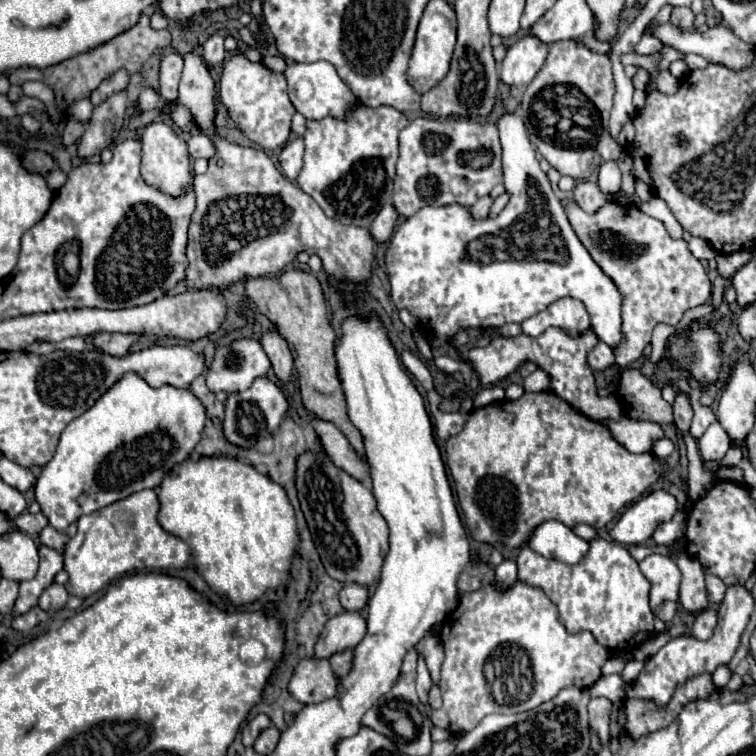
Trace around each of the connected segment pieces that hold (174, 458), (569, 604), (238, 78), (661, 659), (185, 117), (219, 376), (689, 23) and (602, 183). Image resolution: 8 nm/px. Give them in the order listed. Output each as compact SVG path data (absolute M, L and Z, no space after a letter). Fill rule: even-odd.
M126 372L94 402L94 406L72 420L62 432L54 458L42 468L42 474L34 486L42 512L56 530L66 530L68 524L76 522L84 514L92 514L104 506L124 500L134 492L160 486L162 478L170 474L174 466L192 456L192 450L200 442L204 420L204 404L188 388L176 388L170 384L152 388L136 372Z
M594 538L578 564L550 560L524 546L516 562L520 566L518 578L544 588L546 596L558 606L560 620L568 632L588 630L610 652L620 652L620 646L630 650L654 632L654 616L648 606L650 584L622 544Z
M234 54L224 64L218 98L226 106L230 120L258 146L272 146L272 150L276 150L288 142L290 120L296 108L288 98L284 74L264 68L262 62L250 62L244 54Z
M732 584L726 588L724 600L718 608L718 626L714 630L714 636L710 640L696 640L692 636L682 636L682 638L672 638L666 646L662 646L652 658L646 660L640 676L628 686L628 696L632 698L650 698L656 700L660 706L666 704L672 698L672 692L678 684L684 680L704 674L704 672L714 672L720 664L728 664L732 656L736 654L740 646L740 636L750 620L750 614L754 610L754 596L750 590L746 590L744 584Z
M176 106L176 110L170 114L170 118L174 120L174 124L182 130L190 130L194 128L194 122L192 122L192 116L190 112L184 108L184 106Z
M252 338L236 340L216 348L206 382L212 392L244 392L256 378L266 376L268 370L270 360L260 342Z
M674 8L670 16L672 24L680 24L680 28L694 28L694 12L690 8Z
M616 162L602 164L598 170L598 188L606 194L612 196L616 190L620 190L620 168Z

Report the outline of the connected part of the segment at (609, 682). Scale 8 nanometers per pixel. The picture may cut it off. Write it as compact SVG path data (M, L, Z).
M610 674L606 678L600 678L592 688L592 696L604 696L612 702L618 702L626 696L626 682L622 680L622 674Z

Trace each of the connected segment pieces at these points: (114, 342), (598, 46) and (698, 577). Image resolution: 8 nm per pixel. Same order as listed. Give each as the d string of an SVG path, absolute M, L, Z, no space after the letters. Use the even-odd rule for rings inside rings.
M96 334L92 338L92 344L96 348L100 348L104 354L108 356L124 356L128 352L128 348L138 340L138 336L128 336L128 334Z
M584 36L579 38L578 40L582 42L586 47L597 53L608 54L611 50L609 43L600 42L593 36Z
M682 554L676 560L676 566L682 572L680 604L688 612L704 610L708 606L708 598L706 598L706 584L704 584L702 564L696 558L690 558L688 554Z

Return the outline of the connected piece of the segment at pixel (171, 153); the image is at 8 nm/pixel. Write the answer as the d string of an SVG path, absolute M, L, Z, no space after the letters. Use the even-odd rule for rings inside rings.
M152 122L142 130L142 176L148 184L168 192L170 196L178 196L192 184L190 160L186 142L176 134L176 130L168 122Z

